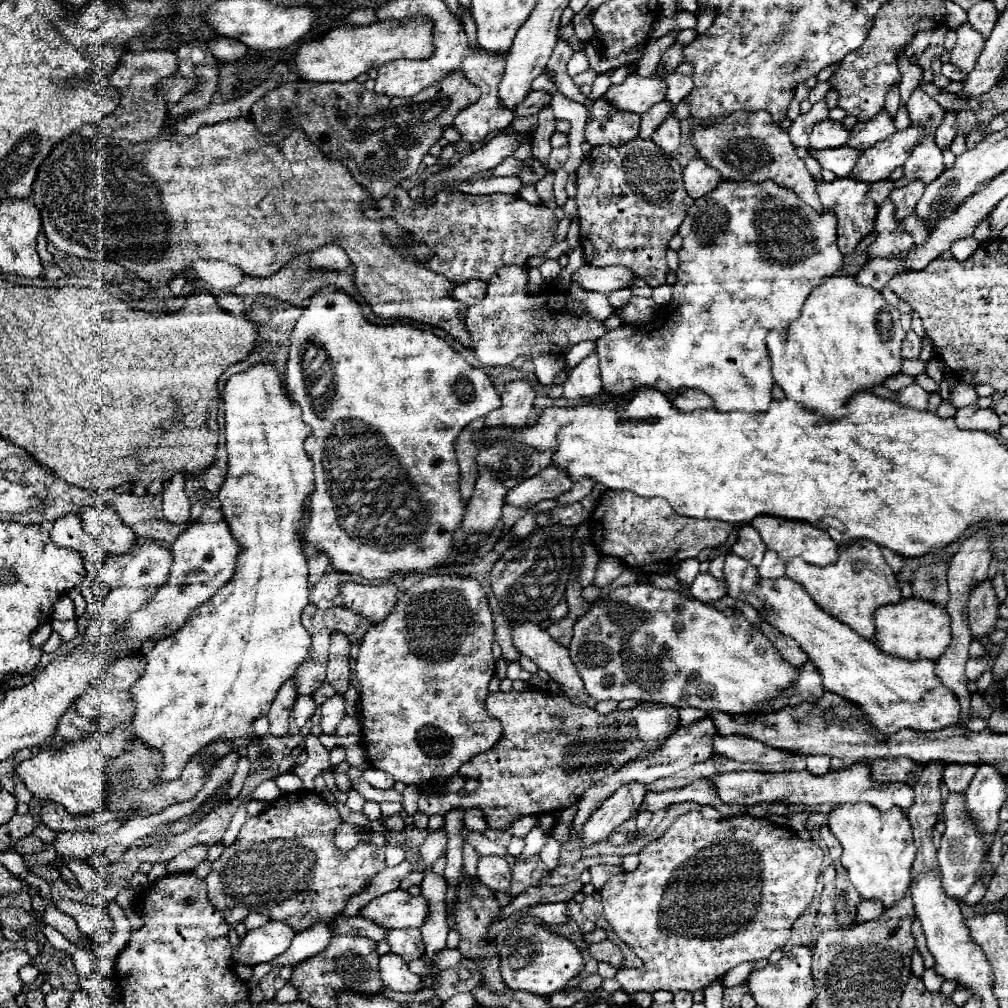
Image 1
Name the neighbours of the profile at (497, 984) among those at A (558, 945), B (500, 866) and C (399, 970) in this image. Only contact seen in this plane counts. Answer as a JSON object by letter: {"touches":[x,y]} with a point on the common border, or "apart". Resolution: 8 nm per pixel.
{"A":{"touches":[500,971]},"B":{"touches":[484,885]},"C":"apart"}

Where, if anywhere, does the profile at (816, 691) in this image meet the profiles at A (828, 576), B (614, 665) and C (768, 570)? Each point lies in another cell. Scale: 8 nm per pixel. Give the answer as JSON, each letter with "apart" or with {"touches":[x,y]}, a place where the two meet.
{"A":"apart","B":{"touches":[786,690]},"C":"apart"}

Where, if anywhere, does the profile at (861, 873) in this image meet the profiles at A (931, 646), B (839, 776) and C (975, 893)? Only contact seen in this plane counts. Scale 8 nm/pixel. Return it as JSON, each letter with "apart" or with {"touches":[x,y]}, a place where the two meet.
{"A":"apart","B":{"touches":[874,806]},"C":"apart"}

